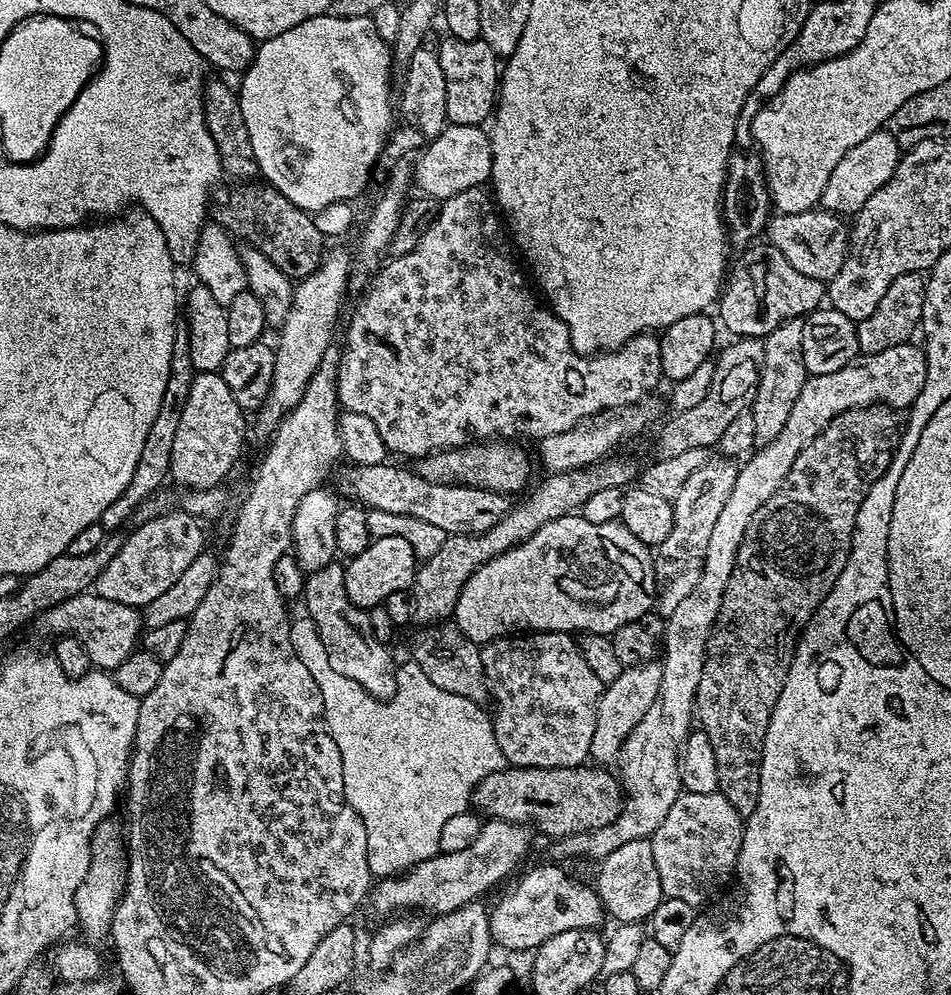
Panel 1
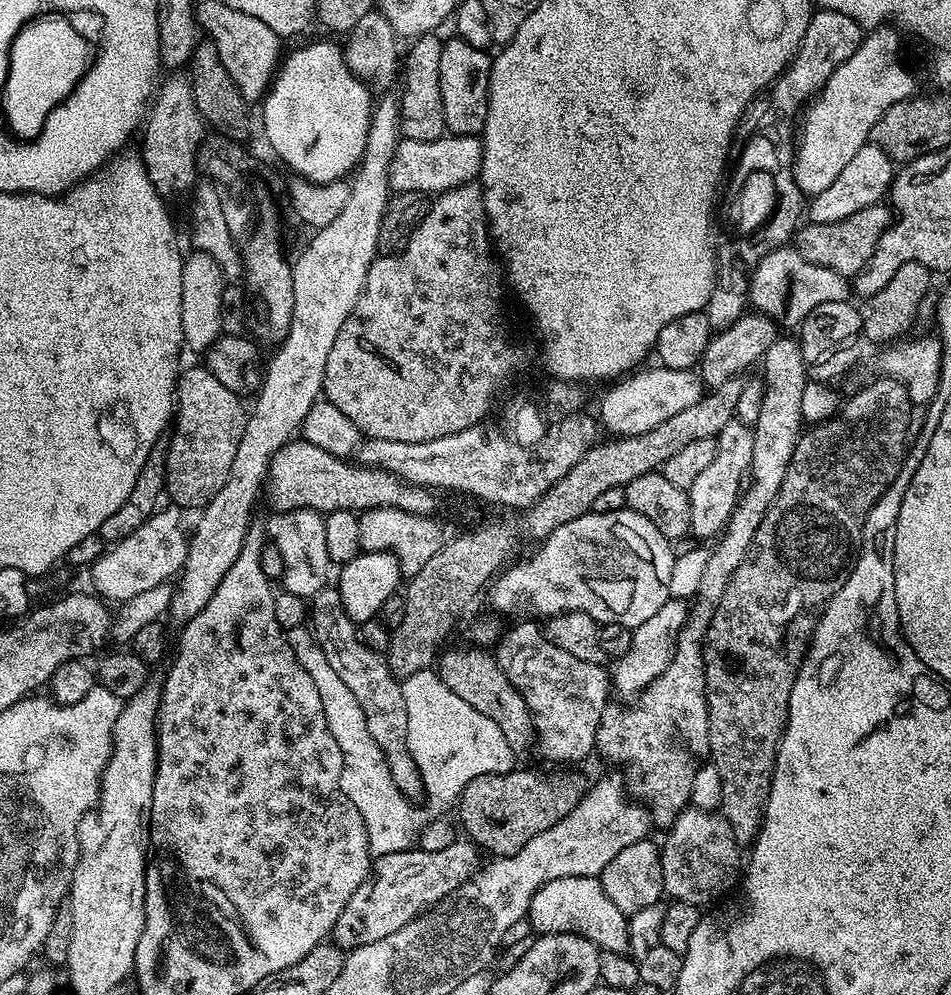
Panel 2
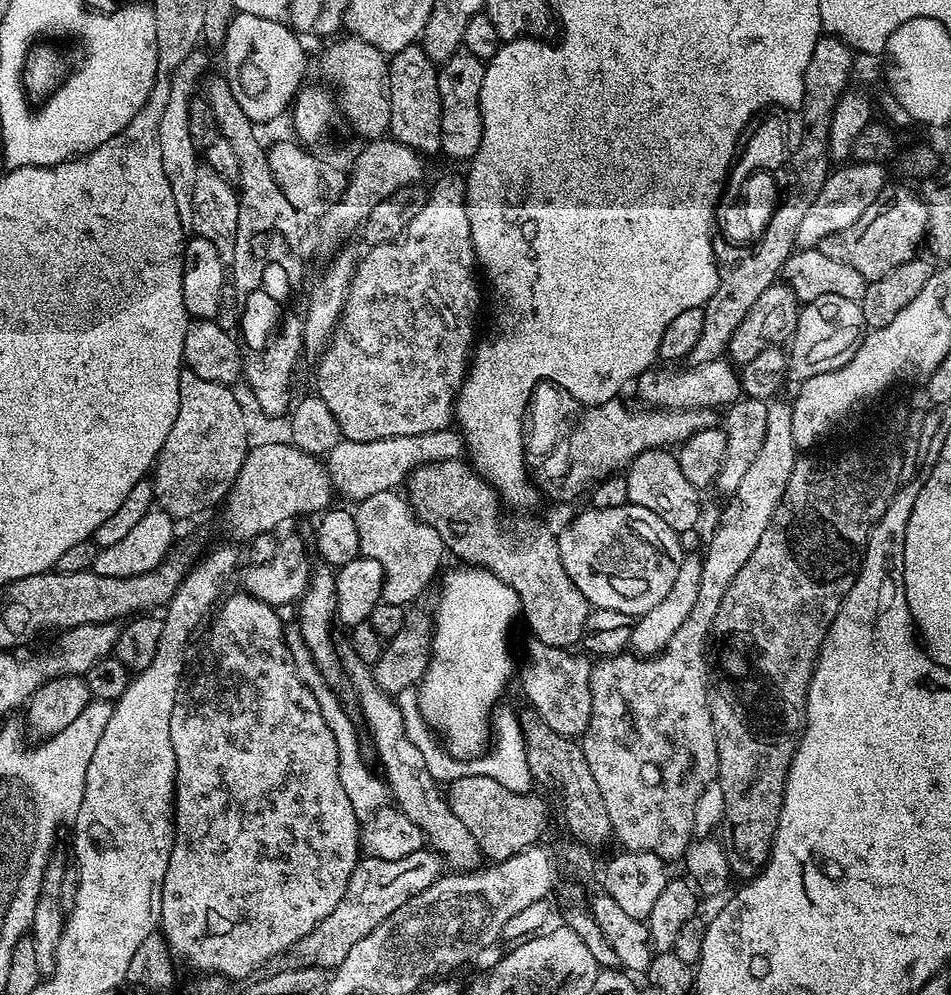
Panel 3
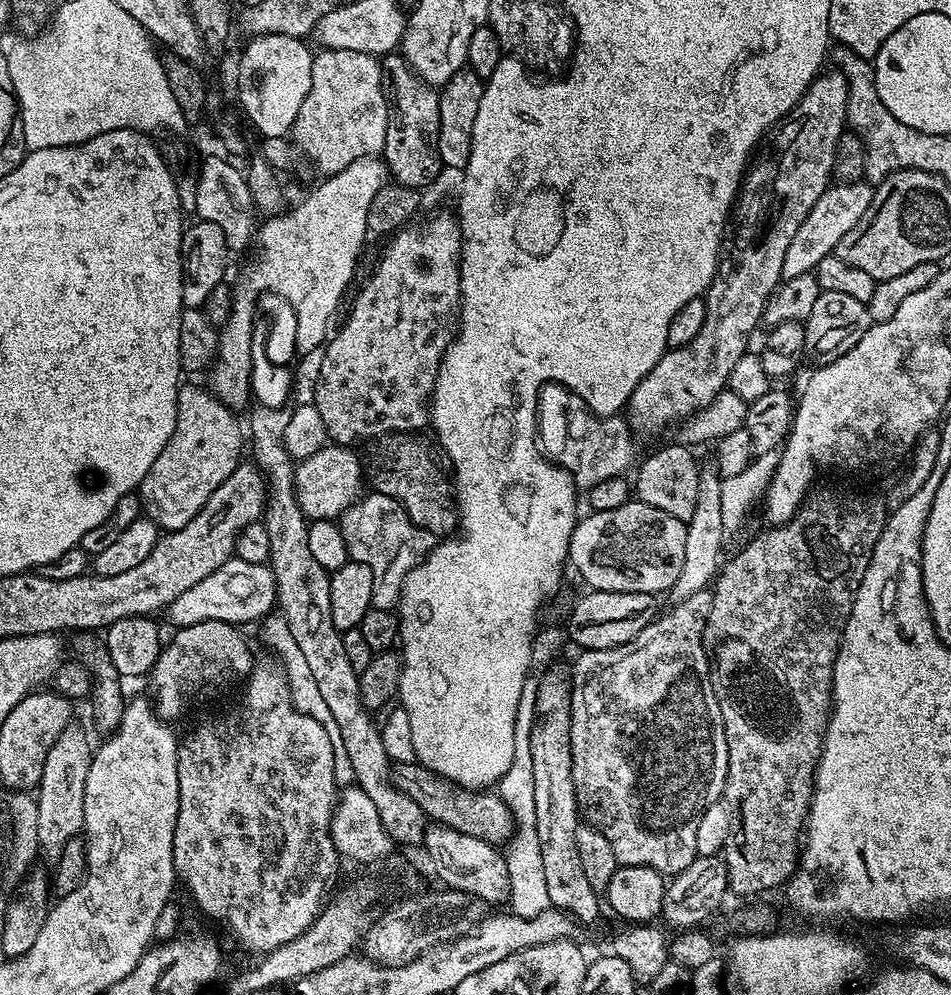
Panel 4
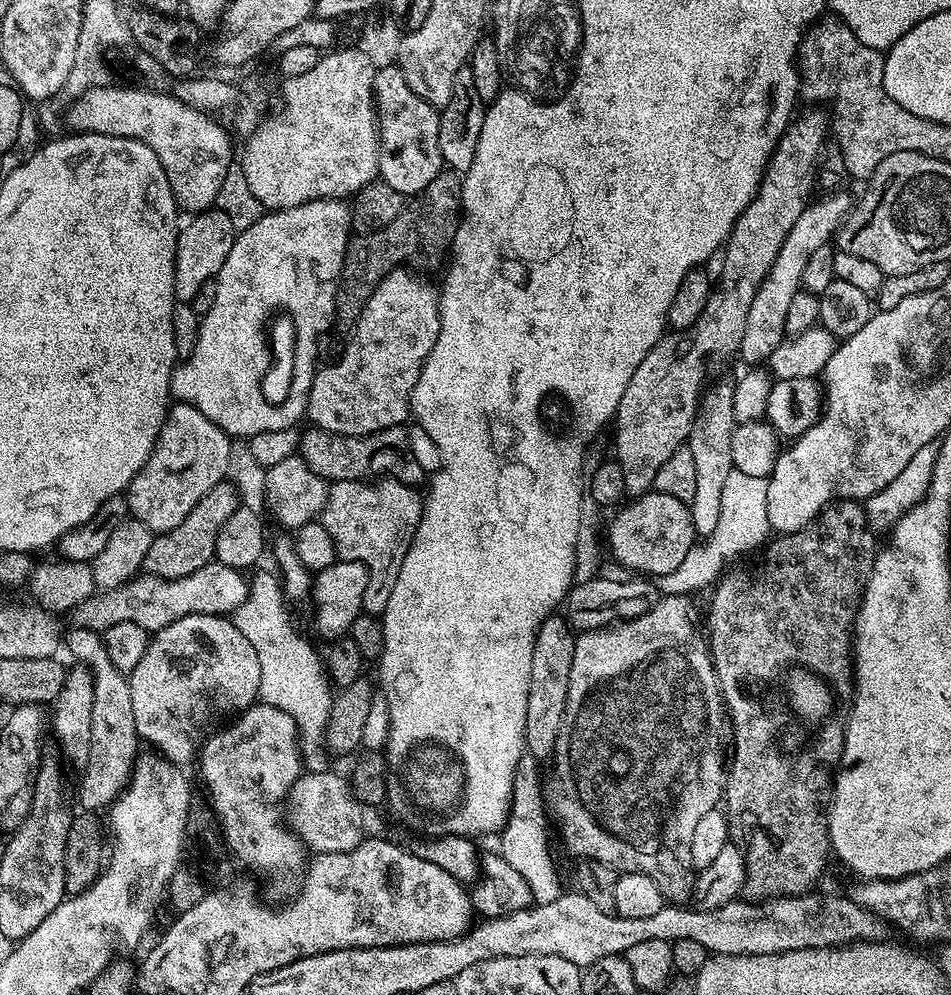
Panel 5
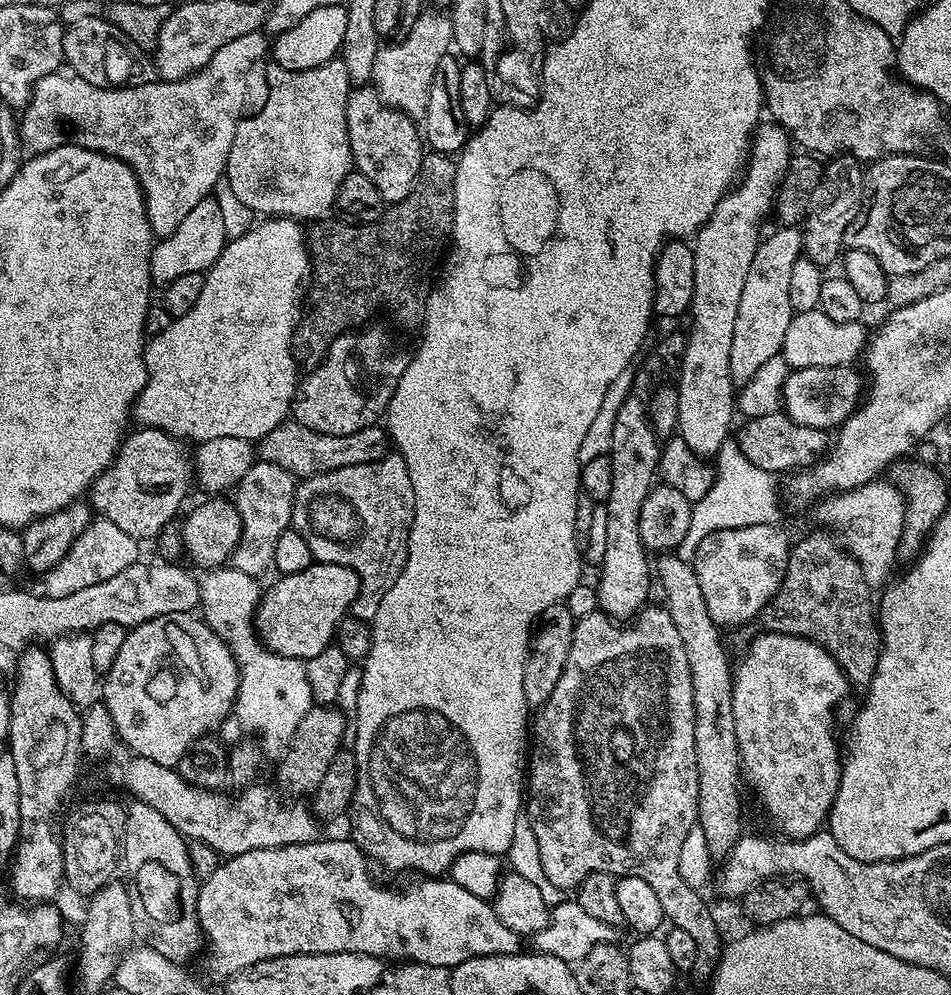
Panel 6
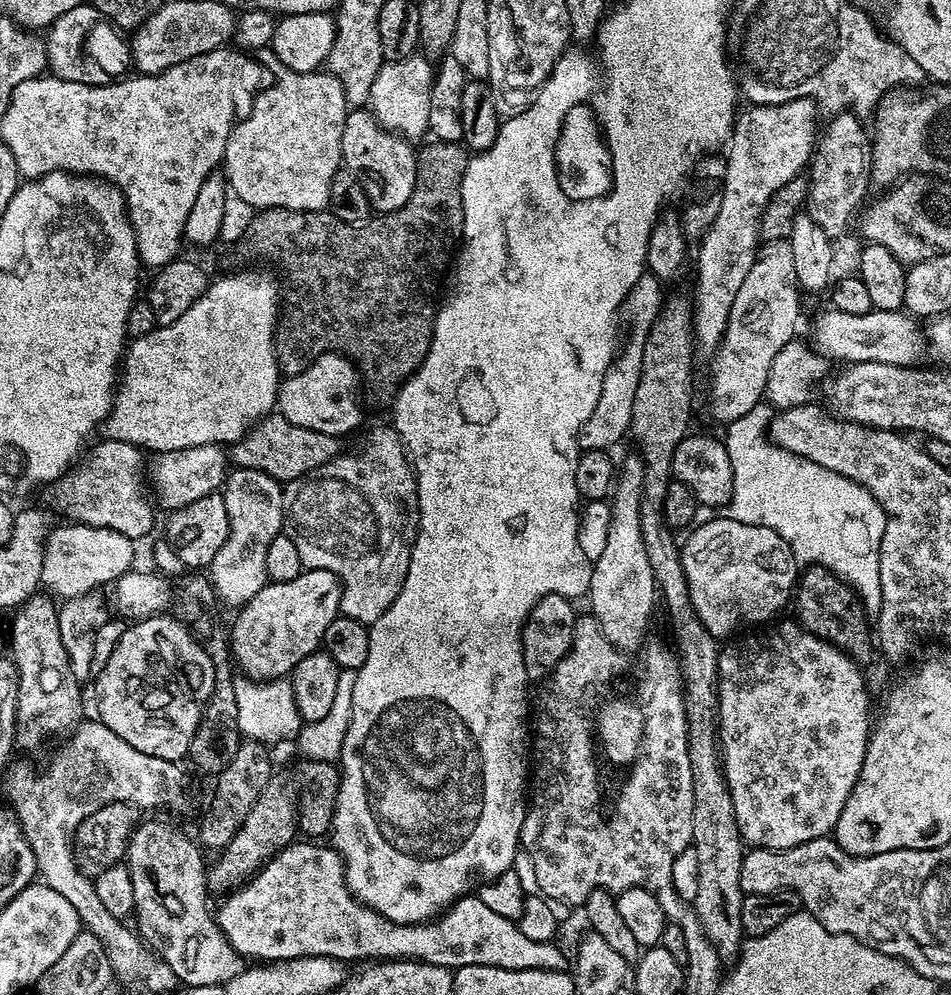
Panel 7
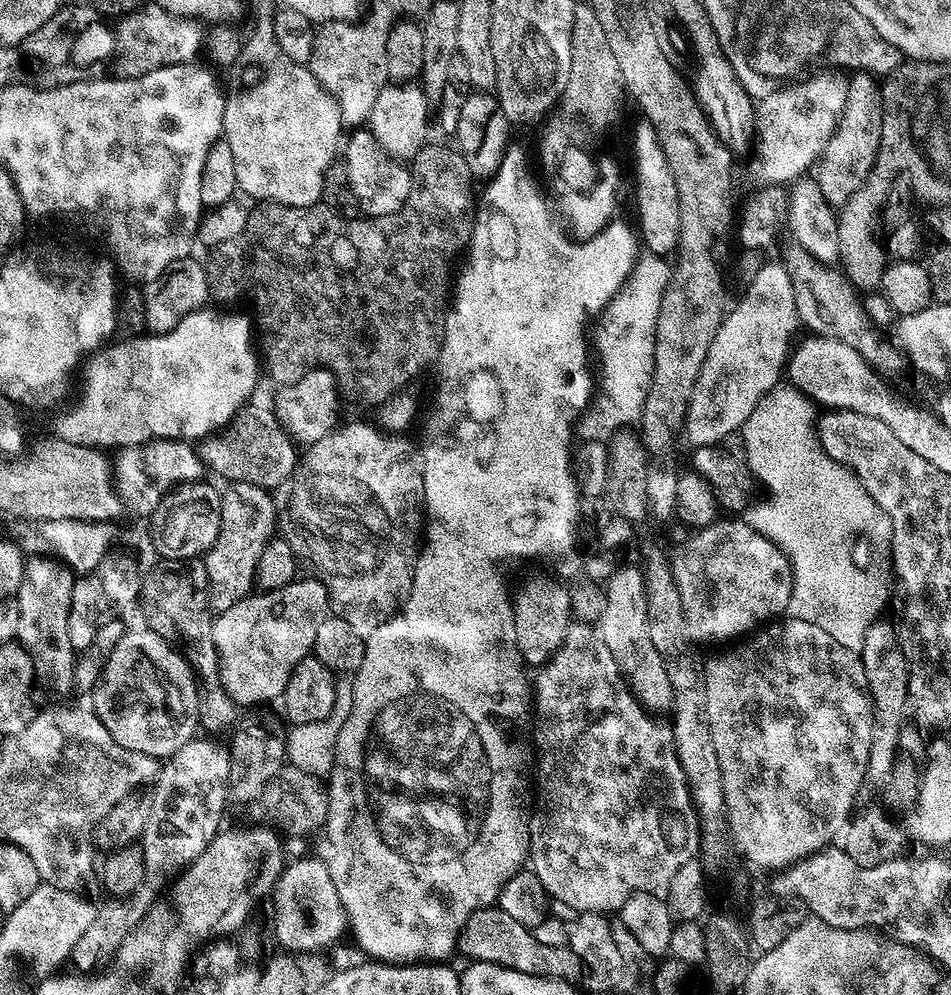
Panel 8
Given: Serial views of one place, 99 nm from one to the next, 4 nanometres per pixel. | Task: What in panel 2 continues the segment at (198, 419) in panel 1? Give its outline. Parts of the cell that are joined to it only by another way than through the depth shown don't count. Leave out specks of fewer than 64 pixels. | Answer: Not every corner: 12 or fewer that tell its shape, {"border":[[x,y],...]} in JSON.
{"border":[[206,366],[176,378],[166,496],[205,508],[246,419]]}

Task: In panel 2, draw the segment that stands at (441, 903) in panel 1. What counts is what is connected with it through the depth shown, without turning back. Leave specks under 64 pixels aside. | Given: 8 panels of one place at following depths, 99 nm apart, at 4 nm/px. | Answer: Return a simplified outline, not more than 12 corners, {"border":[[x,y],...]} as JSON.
{"border":[[471,839],[375,857],[338,914],[361,948],[445,900],[481,867]]}

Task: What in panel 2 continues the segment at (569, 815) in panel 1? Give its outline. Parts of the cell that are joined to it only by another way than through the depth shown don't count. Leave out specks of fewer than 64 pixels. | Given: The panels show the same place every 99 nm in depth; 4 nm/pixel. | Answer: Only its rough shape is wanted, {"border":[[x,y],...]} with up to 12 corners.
{"border":[[514,768],[463,788],[457,821],[495,857],[580,804],[574,770]]}

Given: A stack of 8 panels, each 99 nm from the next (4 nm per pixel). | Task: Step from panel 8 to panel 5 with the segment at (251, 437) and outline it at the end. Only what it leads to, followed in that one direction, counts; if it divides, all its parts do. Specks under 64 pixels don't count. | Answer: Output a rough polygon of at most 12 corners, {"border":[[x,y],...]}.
{"border":[[399,427],[308,430],[298,456],[326,482],[425,479]]}

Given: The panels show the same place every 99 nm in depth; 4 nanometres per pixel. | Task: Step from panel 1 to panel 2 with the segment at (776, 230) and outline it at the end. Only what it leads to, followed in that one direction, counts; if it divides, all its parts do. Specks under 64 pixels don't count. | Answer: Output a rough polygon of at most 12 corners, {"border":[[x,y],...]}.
{"border":[[887,203],[842,222],[805,223],[806,262],[855,278],[893,219]]}

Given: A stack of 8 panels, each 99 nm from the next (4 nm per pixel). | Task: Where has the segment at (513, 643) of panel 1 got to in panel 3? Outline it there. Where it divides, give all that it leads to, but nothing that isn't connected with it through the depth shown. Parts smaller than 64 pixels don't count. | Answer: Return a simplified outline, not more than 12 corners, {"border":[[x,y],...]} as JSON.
{"border":[[529,639],[520,680],[531,711],[583,737],[593,661]]}

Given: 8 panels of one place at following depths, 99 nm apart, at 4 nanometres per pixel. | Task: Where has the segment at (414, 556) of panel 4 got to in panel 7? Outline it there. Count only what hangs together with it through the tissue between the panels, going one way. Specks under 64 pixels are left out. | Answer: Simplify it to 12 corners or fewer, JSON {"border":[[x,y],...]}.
{"border":[[391,427],[291,481],[305,565],[365,626],[402,590],[419,514]]}

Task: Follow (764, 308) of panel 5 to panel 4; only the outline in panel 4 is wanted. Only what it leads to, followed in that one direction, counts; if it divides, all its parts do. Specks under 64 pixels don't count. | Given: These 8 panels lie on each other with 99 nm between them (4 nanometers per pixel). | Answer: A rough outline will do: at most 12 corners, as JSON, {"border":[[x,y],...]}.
{"border":[[833,183],[790,238],[781,277],[833,255],[873,185]]}

